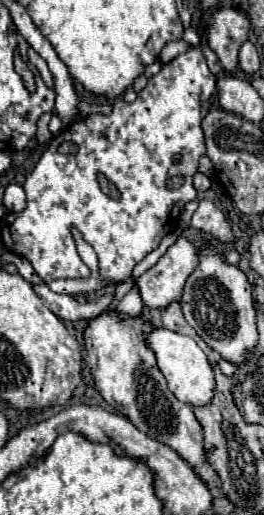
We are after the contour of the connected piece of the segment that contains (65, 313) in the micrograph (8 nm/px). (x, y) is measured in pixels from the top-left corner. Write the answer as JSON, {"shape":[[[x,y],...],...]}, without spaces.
{"shape":[[[45,283],[41,285],[33,285],[35,293],[45,301],[45,305],[63,321],[79,321],[79,319],[91,319],[99,313],[103,313],[107,309],[107,305],[111,305],[111,301],[115,299],[115,293],[105,293],[101,295],[97,301],[93,303],[83,303],[79,305],[71,295],[59,295],[53,293]]]}

